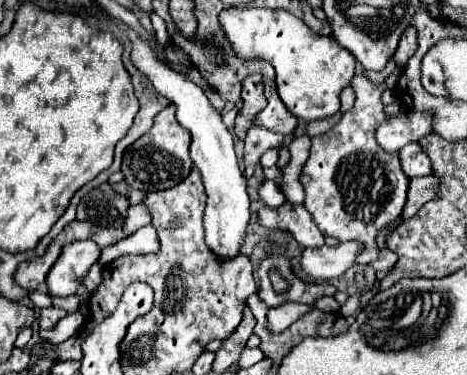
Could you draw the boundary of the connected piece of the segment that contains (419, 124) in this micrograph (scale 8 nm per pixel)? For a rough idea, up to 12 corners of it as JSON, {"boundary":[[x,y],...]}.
{"boundary":[[409,111],[377,127],[387,151],[433,133],[431,111]]}

